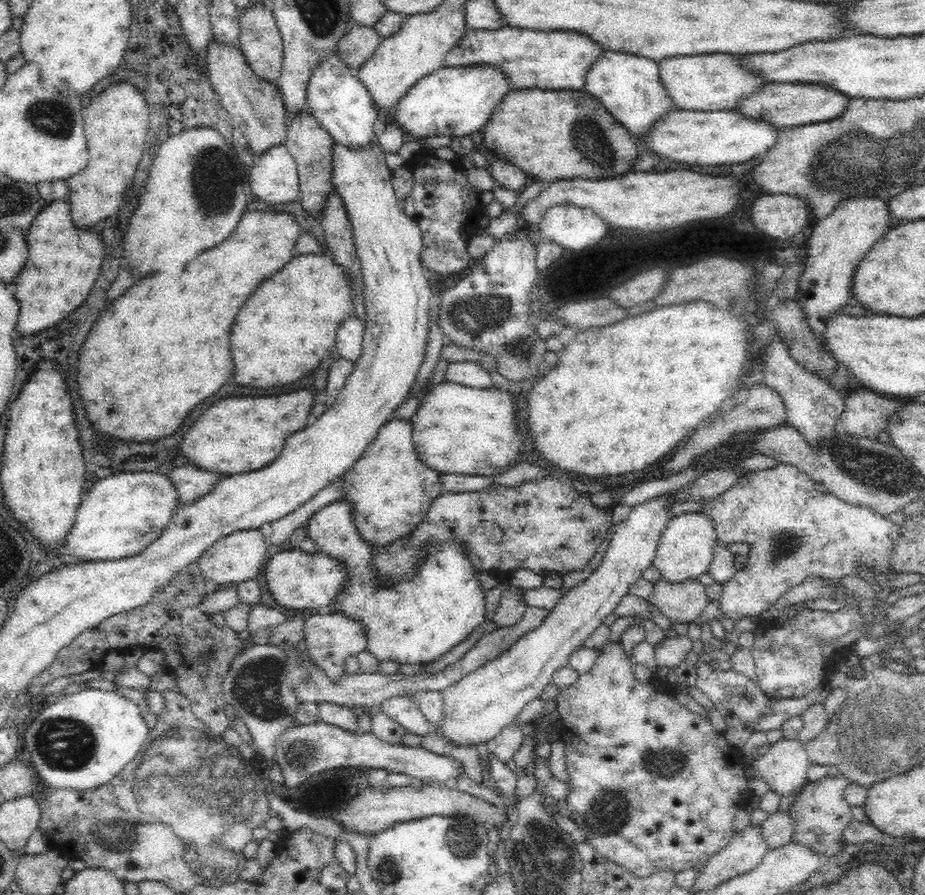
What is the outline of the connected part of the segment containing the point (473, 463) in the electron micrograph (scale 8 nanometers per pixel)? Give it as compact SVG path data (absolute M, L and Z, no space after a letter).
M440 382L440 384L436 384L434 388L431 388L426 393L424 402L418 406L416 413L409 418L412 427L414 451L416 452L417 457L420 458L422 464L433 469L438 474L480 475L486 477L500 475L508 470L509 467L514 467L518 464L516 460L518 459L518 456L521 456L524 449L522 436L520 436L520 432L518 432L518 428L516 428L516 408L518 408L516 397L508 391L502 392L499 387L470 388L463 386L462 384L457 384L456 382Z

